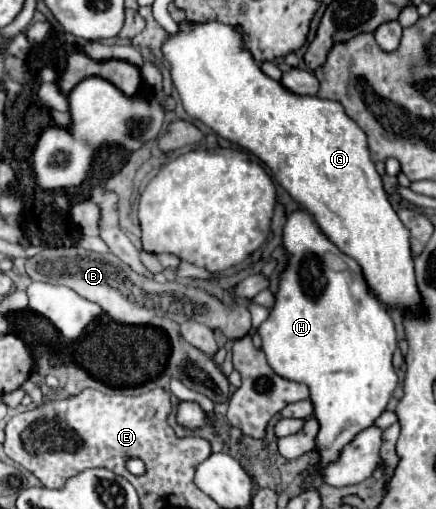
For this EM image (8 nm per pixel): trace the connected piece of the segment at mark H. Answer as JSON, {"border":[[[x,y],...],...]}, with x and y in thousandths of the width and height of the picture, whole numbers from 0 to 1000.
{"border":[[[686,411],[667,418],[649,446],[649,481],[667,501],[667,513],[644,540],[635,591],[594,642],[594,662],[603,670],[603,690],[622,725],[681,752],[700,752],[713,768],[713,788],[722,796],[722,819],[736,835],[727,855],[727,882],[736,886],[736,906],[755,910],[778,898],[778,886],[833,843],[851,839],[860,823],[883,807],[906,760],[911,733],[901,725],[901,690],[911,686],[906,642],[883,607],[883,599],[846,568],[828,525],[819,513],[782,497],[727,446],[727,438]]]}

